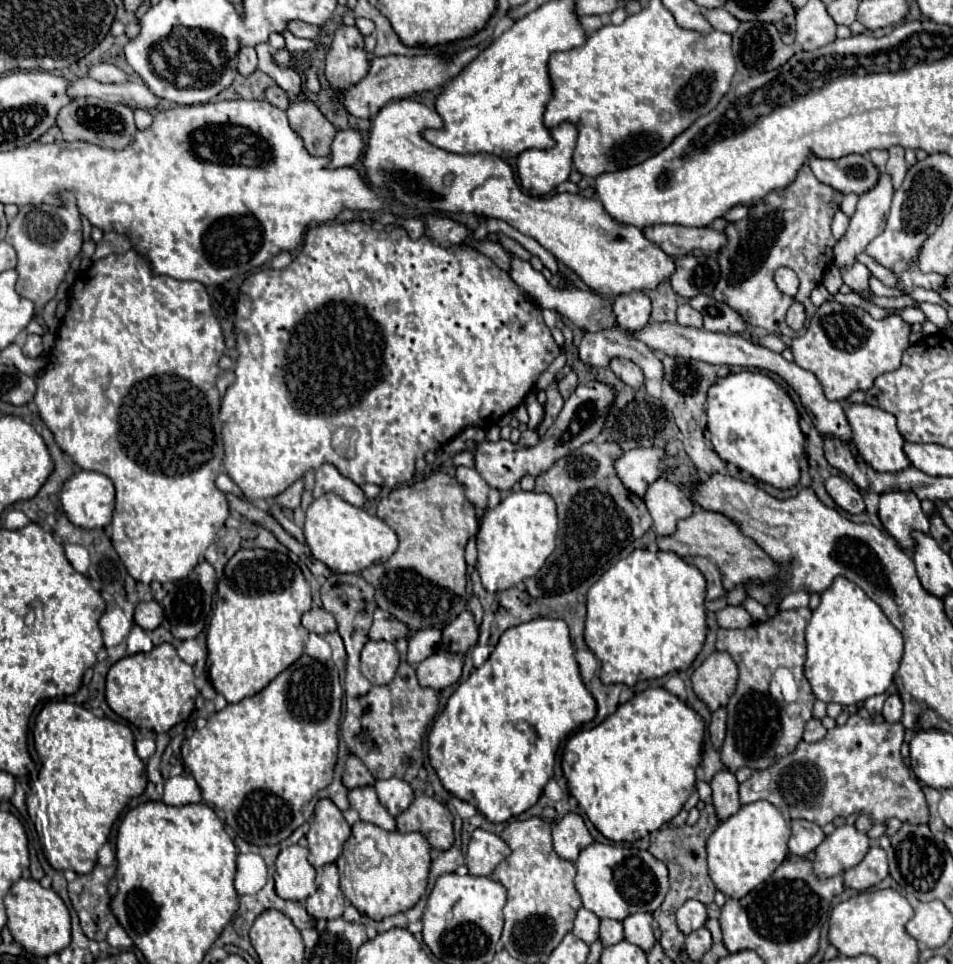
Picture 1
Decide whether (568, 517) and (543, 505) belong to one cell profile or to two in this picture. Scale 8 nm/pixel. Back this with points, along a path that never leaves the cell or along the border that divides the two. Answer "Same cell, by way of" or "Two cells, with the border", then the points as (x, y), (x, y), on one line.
Two cells, with the border (543, 566), (556, 548), (558, 514), (555, 501), (549, 494), (534, 491)

